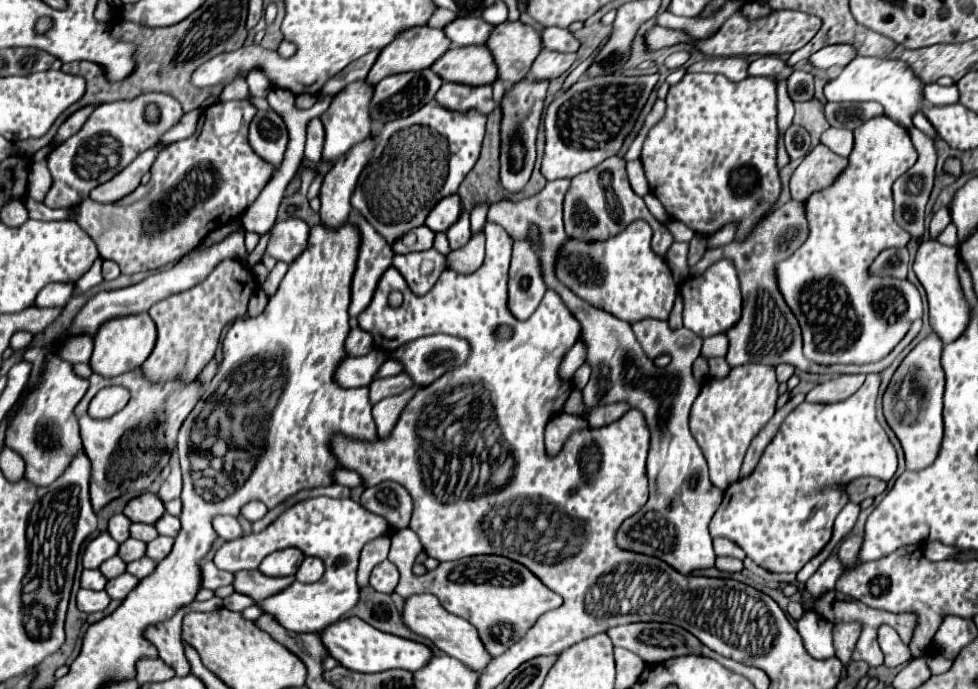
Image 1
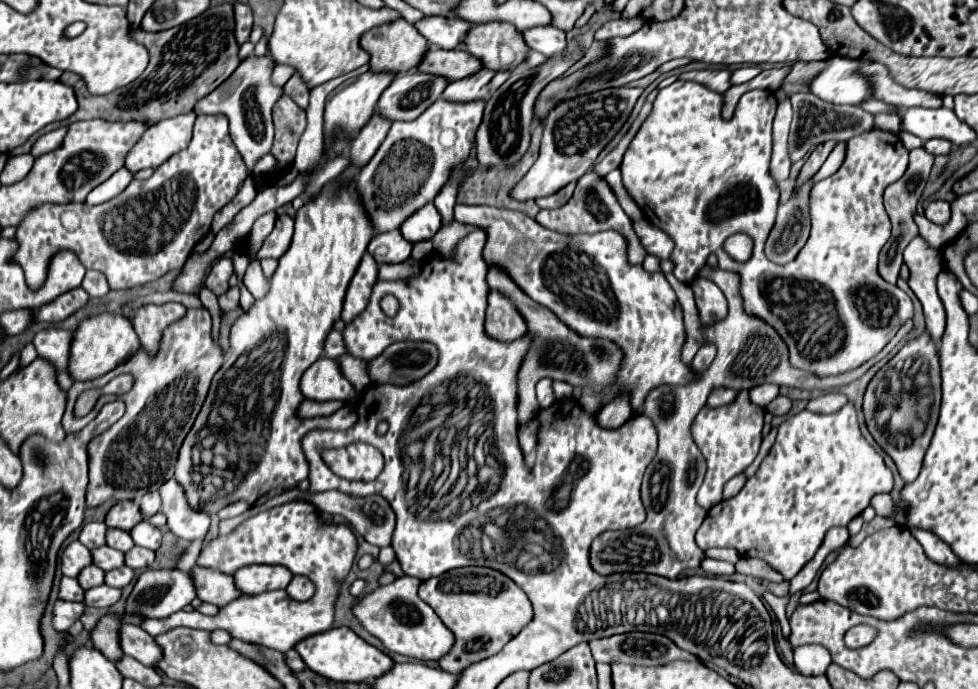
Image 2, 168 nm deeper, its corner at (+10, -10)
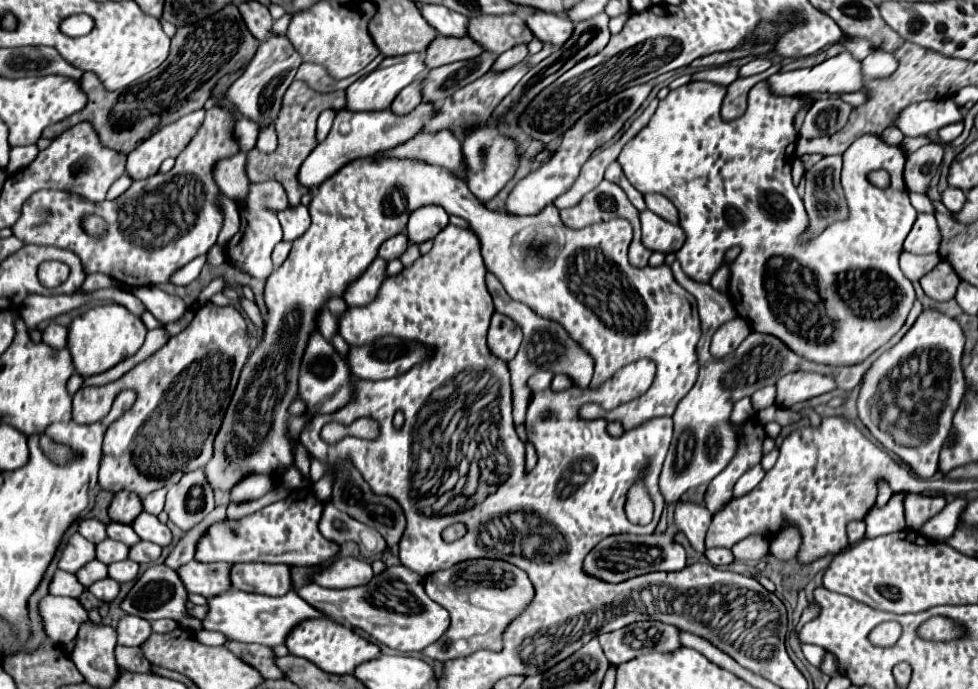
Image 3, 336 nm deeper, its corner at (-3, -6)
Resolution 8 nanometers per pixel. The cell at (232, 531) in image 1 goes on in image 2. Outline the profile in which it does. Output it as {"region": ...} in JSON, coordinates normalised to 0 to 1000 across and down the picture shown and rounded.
{"region":[[[172,697],[166,702],[164,723],[166,723],[164,743],[172,752],[170,761],[174,772],[178,772],[182,781],[188,784],[207,781],[213,775],[215,763],[213,746],[194,737],[190,717],[186,714],[186,705],[180,697]]]}

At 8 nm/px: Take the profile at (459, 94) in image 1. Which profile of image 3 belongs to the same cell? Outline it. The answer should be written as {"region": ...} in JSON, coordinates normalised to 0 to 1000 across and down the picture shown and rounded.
{"region":[[[531,64],[531,70],[522,70],[522,73],[518,73],[518,75],[514,75],[512,81],[508,81],[508,87],[506,87],[506,93],[502,96],[502,102],[504,104],[516,104],[518,99],[525,99],[525,96],[529,96],[531,90],[535,90],[537,84],[539,84],[539,67],[537,64]]]}

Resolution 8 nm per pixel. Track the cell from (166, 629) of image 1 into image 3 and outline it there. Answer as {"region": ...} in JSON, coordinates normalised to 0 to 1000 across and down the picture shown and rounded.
{"region":[[[126,894],[120,909],[120,935],[144,938],[154,923],[154,906],[142,894]]]}

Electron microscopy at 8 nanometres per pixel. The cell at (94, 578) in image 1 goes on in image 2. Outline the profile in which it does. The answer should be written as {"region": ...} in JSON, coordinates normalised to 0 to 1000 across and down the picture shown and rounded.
{"region":[[[63,836],[59,868],[61,868],[61,871],[72,871],[72,874],[86,874],[86,856],[84,856],[82,848],[78,845],[78,839],[67,839],[67,836]]]}

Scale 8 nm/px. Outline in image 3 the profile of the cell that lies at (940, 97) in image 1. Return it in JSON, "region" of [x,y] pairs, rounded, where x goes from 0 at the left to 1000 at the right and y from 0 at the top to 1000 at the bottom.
{"region":[[[893,73],[880,93],[882,93],[882,113],[884,116],[909,113],[917,102],[915,81],[909,75],[903,75],[903,73]]]}

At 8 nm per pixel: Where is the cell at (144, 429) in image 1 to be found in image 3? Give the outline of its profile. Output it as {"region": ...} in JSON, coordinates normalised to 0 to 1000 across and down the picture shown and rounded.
{"region":[[[212,438],[201,447],[199,462],[187,482],[183,482],[181,488],[175,488],[167,505],[156,511],[150,522],[142,525],[124,549],[107,560],[85,560],[75,575],[75,610],[81,615],[101,612],[105,604],[109,604],[118,575],[124,566],[136,563],[140,569],[138,589],[132,598],[128,598],[124,610],[113,615],[107,630],[101,705],[116,717],[124,711],[132,711],[146,723],[156,711],[169,708],[173,697],[175,702],[179,702],[189,685],[208,679],[212,673],[212,665],[216,665],[216,650],[218,650],[220,627],[224,624],[224,610],[228,610],[236,572],[242,560],[240,552],[244,549],[244,540],[255,517],[255,508],[257,505],[255,505],[253,470],[244,456],[244,450],[240,444],[222,444],[218,438]]]}

